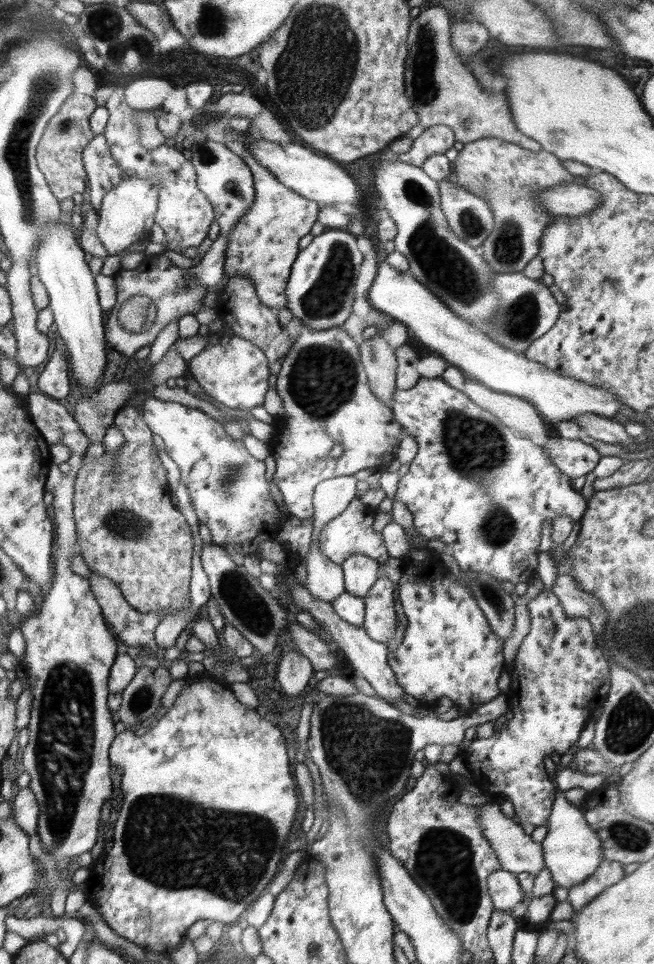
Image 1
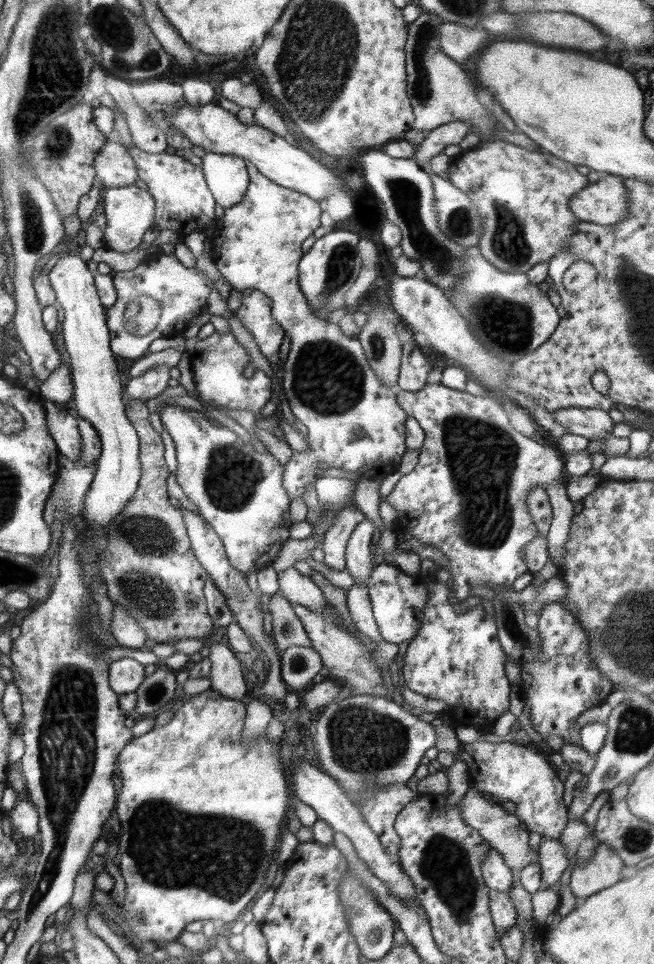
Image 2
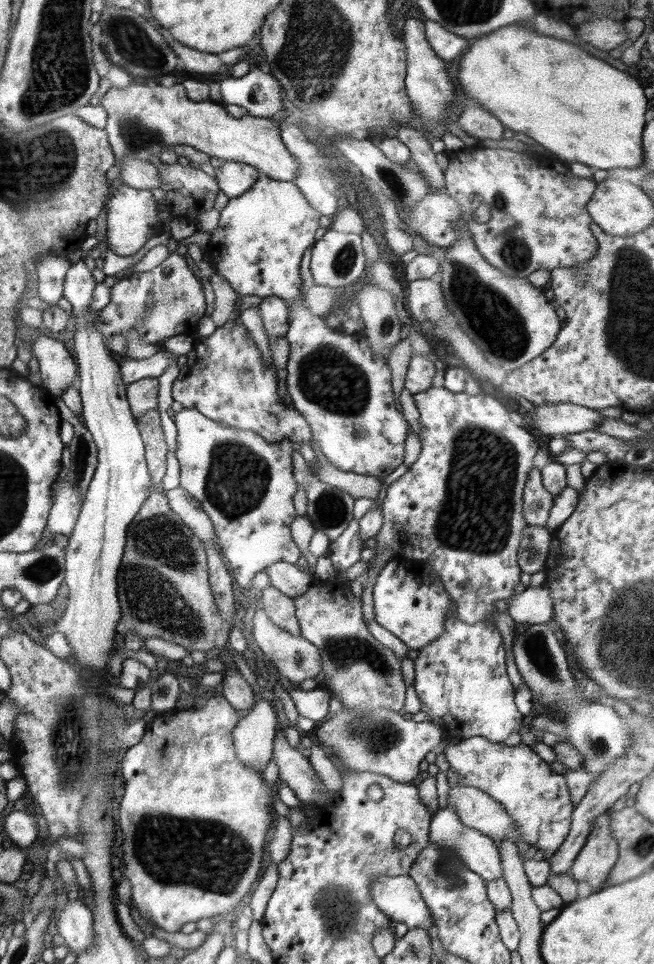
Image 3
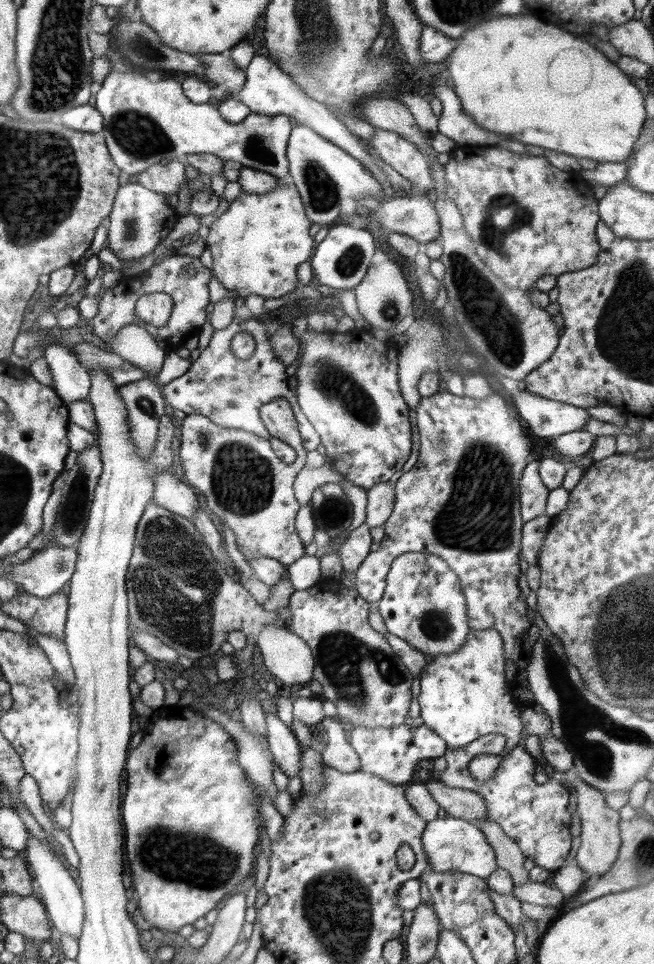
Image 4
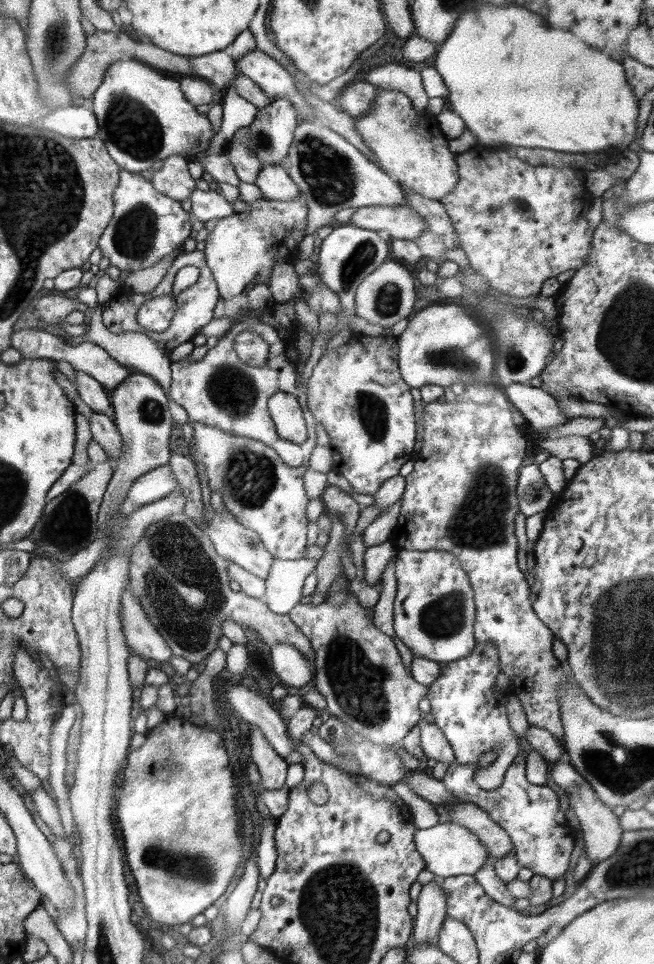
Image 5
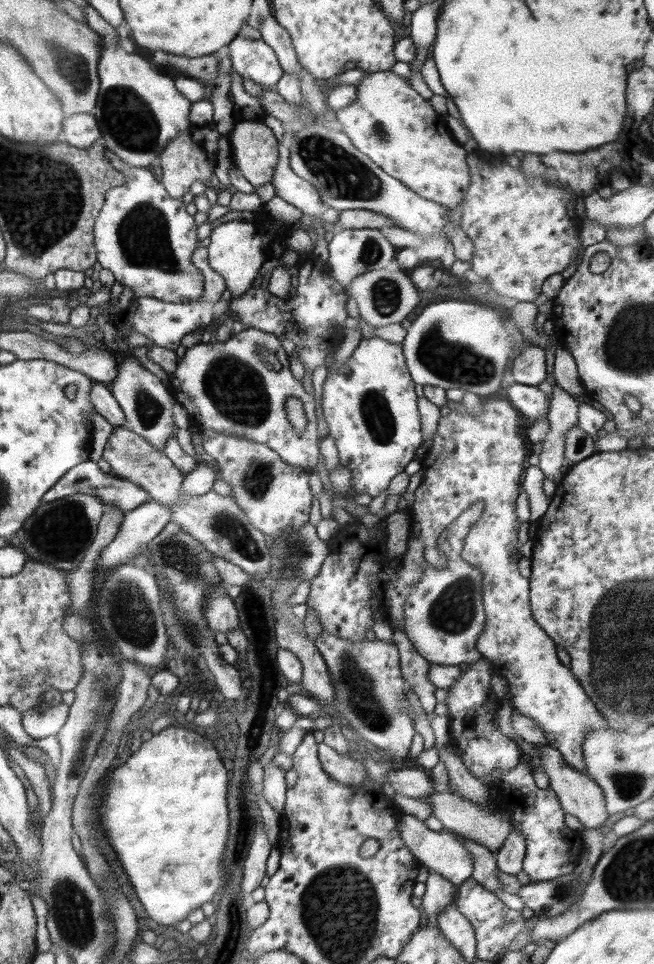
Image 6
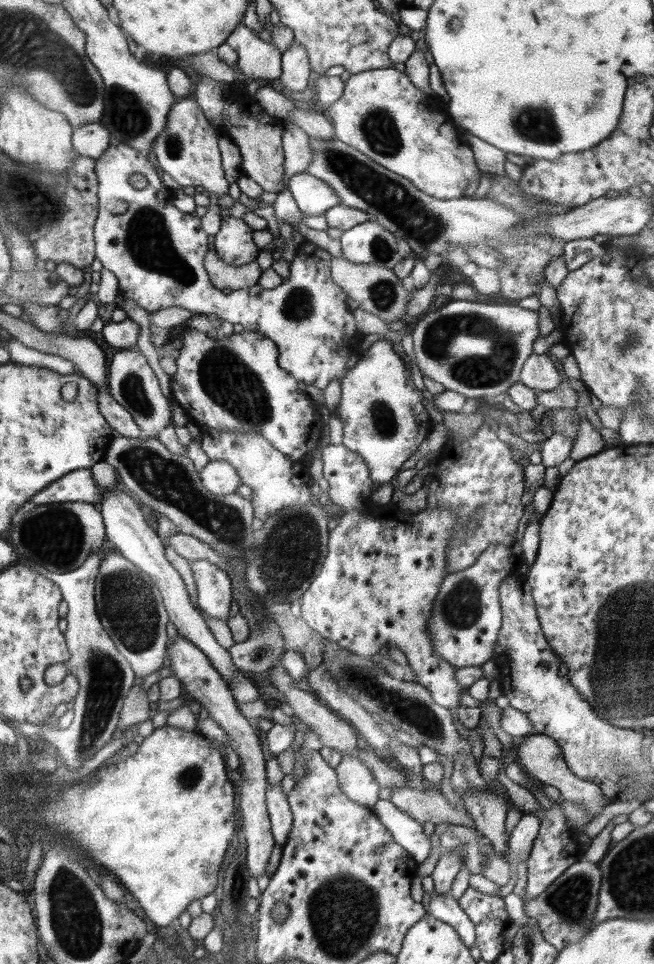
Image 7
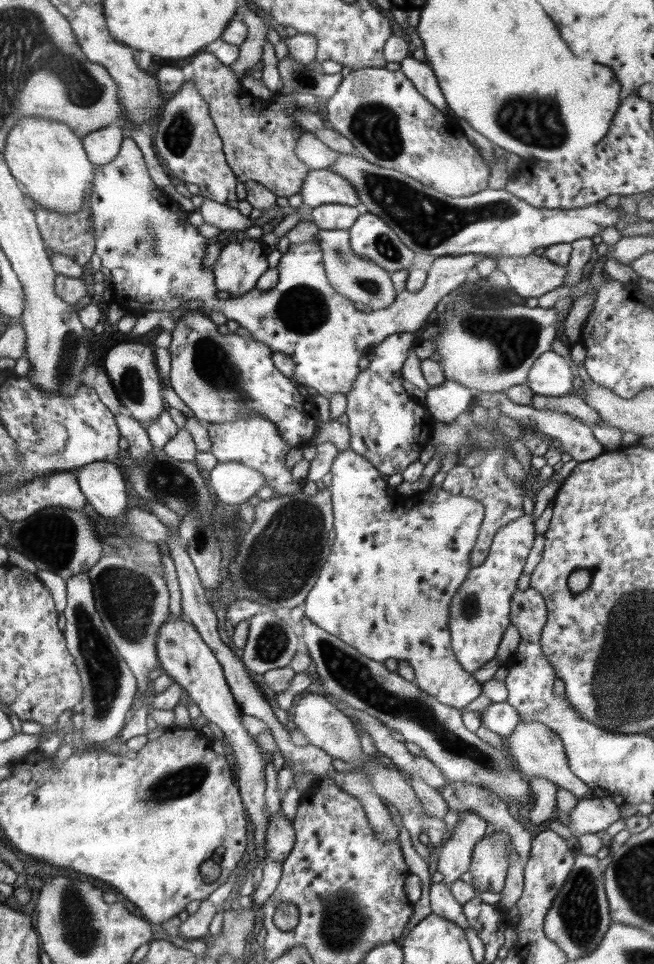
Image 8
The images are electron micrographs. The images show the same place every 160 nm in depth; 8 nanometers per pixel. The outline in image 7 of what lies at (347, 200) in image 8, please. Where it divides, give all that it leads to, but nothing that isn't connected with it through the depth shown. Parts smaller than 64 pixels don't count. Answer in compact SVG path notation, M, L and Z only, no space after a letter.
M306 171L293 174L289 178L287 189L306 216L323 215L329 208L340 204L339 196L329 184Z

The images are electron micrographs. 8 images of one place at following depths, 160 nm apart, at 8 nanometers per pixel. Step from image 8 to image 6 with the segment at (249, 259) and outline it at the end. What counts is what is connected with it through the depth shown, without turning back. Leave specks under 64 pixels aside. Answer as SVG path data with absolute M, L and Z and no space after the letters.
M198 247L192 253L193 263L202 274L205 287L202 296L196 302L164 302L163 300L156 300L145 297L134 297L129 306L119 312L118 314L111 314L111 325L109 327L115 328L119 335L125 338L128 336L129 330L140 332L144 334L148 341L152 341L156 346L162 346L168 350L175 351L180 345L182 337L191 331L201 331L202 327L212 322L210 311L215 302L220 300L222 293L225 290L224 278L220 277L208 264L207 247Z

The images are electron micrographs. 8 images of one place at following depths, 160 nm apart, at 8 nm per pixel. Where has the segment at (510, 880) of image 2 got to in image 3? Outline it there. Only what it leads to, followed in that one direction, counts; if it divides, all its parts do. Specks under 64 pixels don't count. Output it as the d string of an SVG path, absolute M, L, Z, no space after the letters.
M447 805L433 813L429 826L429 840L440 848L453 850L470 870L479 874L485 881L502 877L500 853L494 840L482 834L480 830L462 824L452 806Z

